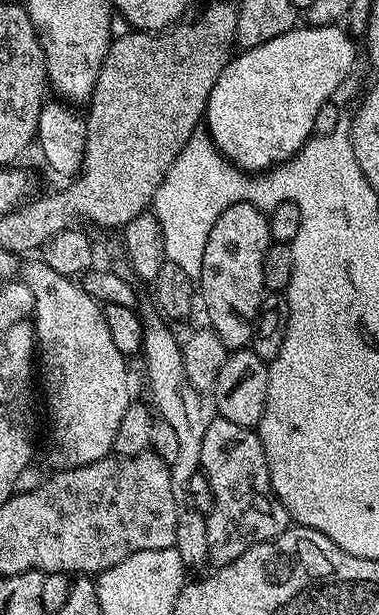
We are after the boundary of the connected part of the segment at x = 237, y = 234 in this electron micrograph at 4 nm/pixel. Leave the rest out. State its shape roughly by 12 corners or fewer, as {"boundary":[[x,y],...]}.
{"boundary":[[253,201],[212,224],[196,280],[209,329],[249,347],[270,220]]}

